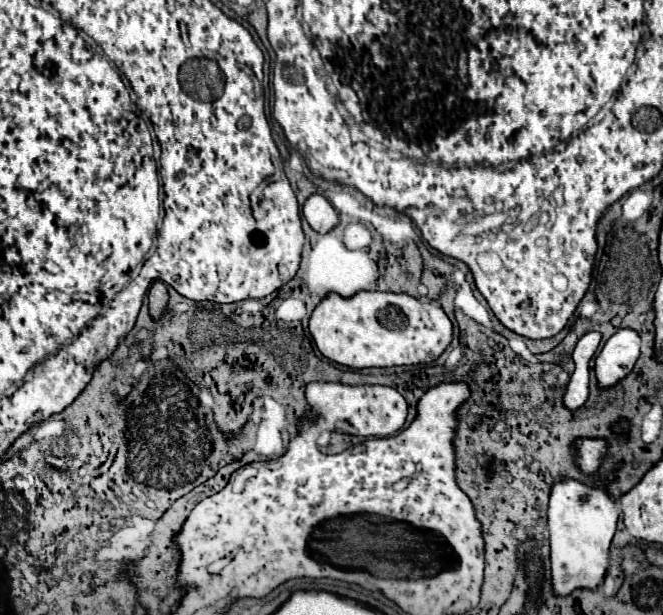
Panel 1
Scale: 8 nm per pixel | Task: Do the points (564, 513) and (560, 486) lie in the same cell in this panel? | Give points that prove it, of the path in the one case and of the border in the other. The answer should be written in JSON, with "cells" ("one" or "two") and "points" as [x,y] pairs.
{"cells":"one","points":[[559,500]]}

